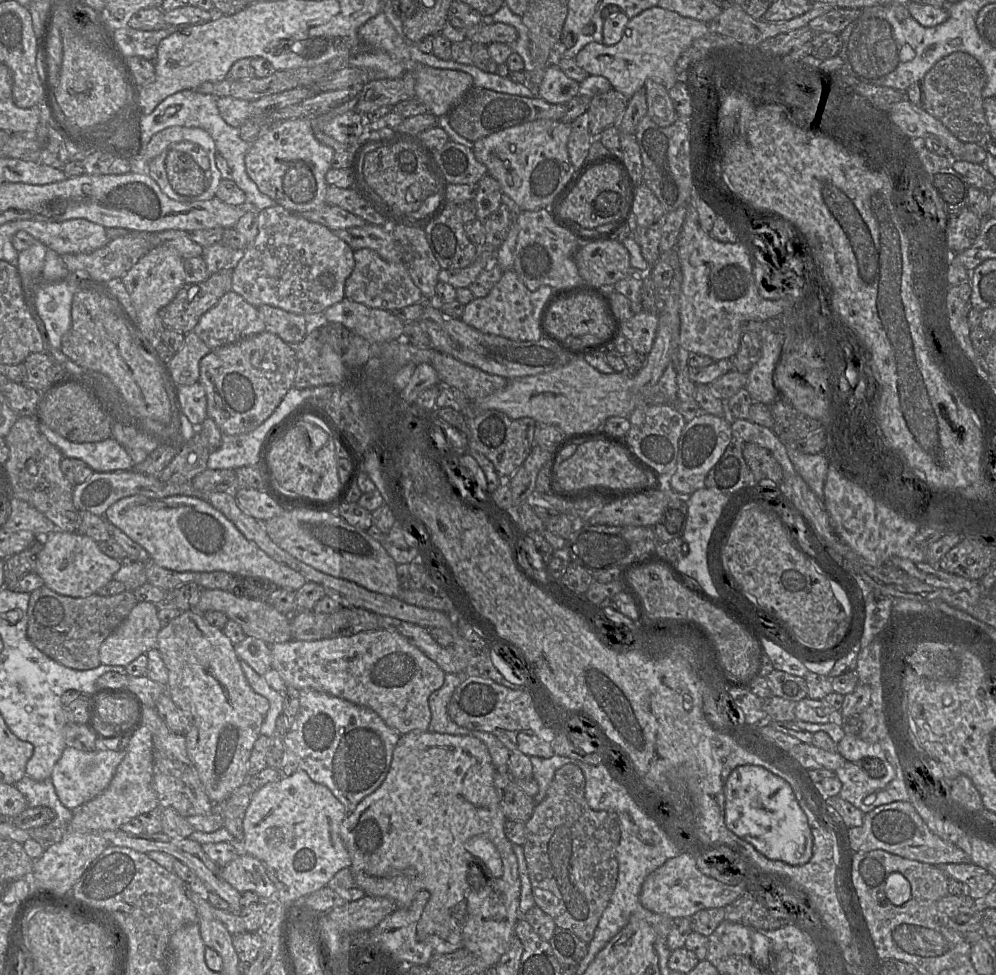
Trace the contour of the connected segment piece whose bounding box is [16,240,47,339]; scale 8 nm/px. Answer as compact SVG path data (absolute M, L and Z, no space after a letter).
M35 241L30 247L18 252L16 268L21 278L25 303L32 318L38 321L42 336L46 339L46 331L41 321L35 305L36 287L40 284L40 276L44 265L46 246L39 241Z

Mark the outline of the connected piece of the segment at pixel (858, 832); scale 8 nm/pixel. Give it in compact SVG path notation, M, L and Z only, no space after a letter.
M896 801L881 805L864 815L862 826L848 828L853 852L883 850L929 865L971 863L970 857L956 844L933 834L909 802Z

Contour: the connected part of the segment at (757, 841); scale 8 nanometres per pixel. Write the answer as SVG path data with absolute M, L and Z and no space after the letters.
M742 765L730 773L725 783L725 824L768 859L800 866L812 857L813 835L791 786L763 767Z

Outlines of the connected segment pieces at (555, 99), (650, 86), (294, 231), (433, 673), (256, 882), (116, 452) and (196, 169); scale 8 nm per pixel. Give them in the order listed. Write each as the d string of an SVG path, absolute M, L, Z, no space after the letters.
M548 65L538 86L538 96L552 104L567 104L579 94L580 83L565 75L556 65Z
M647 79L644 84L647 101L647 116L660 127L672 125L678 118L668 89L652 80Z
M274 205L272 207L268 207L261 211L258 211L257 225L257 237L255 238L252 244L246 246L243 251L242 257L238 260L236 266L233 268L231 286L231 290L233 292L242 296L250 305L254 307L260 307L262 305L273 306L285 310L287 312L307 316L309 319L312 319L313 322L318 320L318 318L322 316L323 312L327 308L331 307L336 303L339 303L345 298L345 282L346 279L352 273L355 266L355 262L353 259L354 251L345 241L340 239L333 231L319 223L311 222L301 217L299 213L289 212L280 205Z
M385 629L314 641L292 639L270 645L270 651L271 667L279 673L287 688L310 688L369 708L401 735L412 731L428 731L431 722L428 700L434 691L442 687L445 679L445 672L418 647L401 634Z
M247 853L238 855L220 868L220 876L240 893L254 891L262 899L274 898L276 887L263 863Z
M39 422L39 429L47 440L57 447L63 457L85 462L94 472L131 470L134 466L127 449L113 437L101 442L75 443Z
M168 150L165 166L168 181L178 194L194 197L206 190L204 171L189 154Z

